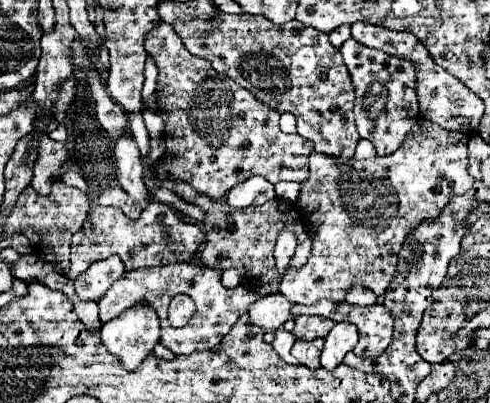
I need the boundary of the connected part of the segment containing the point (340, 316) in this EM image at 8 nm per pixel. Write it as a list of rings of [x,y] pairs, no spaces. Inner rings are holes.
[[[320,299],[318,303],[314,305],[294,305],[290,309],[290,313],[294,317],[298,315],[320,315],[324,319],[330,319],[334,323],[354,323],[358,327],[358,335],[360,335],[360,341],[358,345],[354,347],[354,353],[358,357],[378,357],[380,353],[386,351],[386,347],[390,345],[390,339],[392,339],[392,327],[394,327],[394,319],[390,315],[390,311],[384,307],[384,305],[370,305],[370,307],[358,307],[358,305],[350,305],[350,303],[332,303],[330,299]]]

